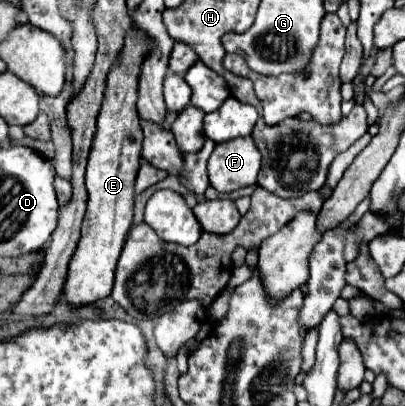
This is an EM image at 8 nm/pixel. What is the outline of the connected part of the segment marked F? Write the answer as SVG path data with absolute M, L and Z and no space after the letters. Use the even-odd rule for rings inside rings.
M252 136L216 144L208 160L210 184L218 192L232 192L256 184L258 170L260 170L260 152Z

